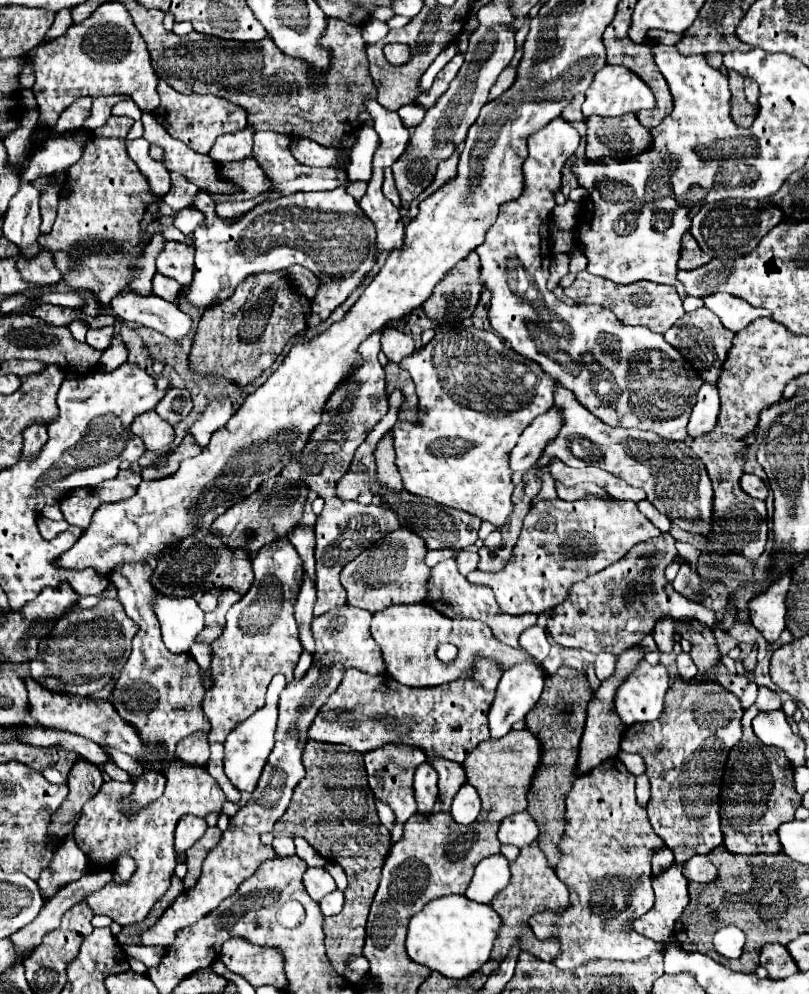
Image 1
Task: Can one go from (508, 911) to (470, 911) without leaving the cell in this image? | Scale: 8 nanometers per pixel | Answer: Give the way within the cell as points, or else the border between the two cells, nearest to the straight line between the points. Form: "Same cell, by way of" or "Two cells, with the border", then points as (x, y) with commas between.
Two cells, with the border (476, 974), (479, 969), (482, 969), (491, 960), (495, 941), (503, 926), (501, 917), (499, 917), (499, 914), (490, 904)

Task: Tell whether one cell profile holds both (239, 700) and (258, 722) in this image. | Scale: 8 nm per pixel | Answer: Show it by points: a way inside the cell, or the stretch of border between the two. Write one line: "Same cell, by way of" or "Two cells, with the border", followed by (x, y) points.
Two cells, with the border (224, 743), (227, 735), (241, 721), (246, 721), (247, 717), (250, 717), (257, 709), (263, 708), (266, 692), (272, 678)

